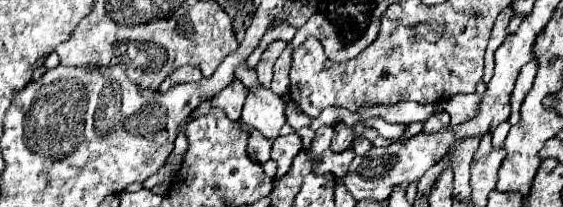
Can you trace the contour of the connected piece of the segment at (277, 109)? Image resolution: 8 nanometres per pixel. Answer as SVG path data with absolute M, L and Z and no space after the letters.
M247 63L237 65L235 77L247 89L247 101L243 105L243 121L257 131L261 131L267 139L275 141L279 137L279 129L285 123L285 105L279 95L269 89L263 89L257 81L257 71L247 67Z

